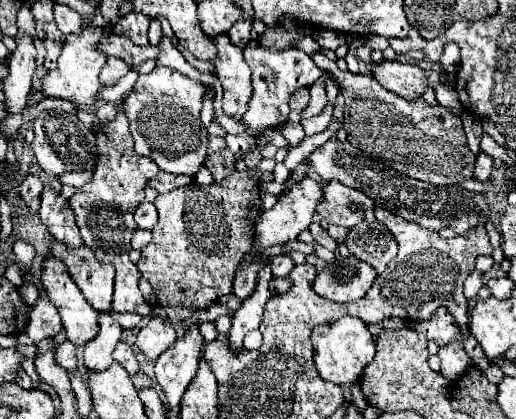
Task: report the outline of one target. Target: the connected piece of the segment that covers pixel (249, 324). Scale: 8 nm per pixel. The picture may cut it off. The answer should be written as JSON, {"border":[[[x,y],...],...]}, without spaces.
{"border":[[[270,265],[264,267],[260,271],[258,277],[258,285],[256,291],[252,293],[250,299],[246,299],[242,303],[242,307],[236,311],[236,315],[232,317],[232,329],[230,329],[230,349],[234,353],[238,353],[242,349],[242,339],[248,331],[258,329],[260,321],[262,321],[262,313],[264,313],[264,305],[266,301],[272,297],[270,291],[270,281],[272,281],[272,273],[270,273]]]}

